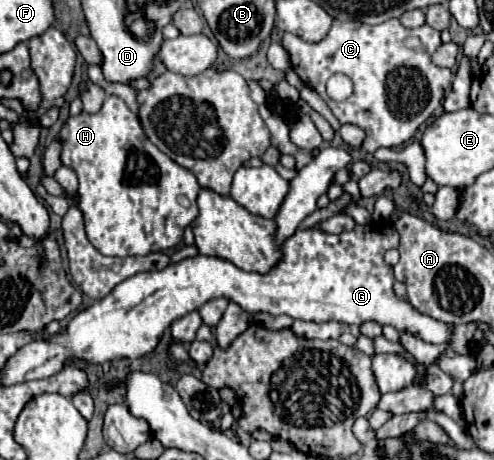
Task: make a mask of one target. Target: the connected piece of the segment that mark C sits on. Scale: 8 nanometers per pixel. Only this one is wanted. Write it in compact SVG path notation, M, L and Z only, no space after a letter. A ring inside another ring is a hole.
M335 20L327 38L319 44L309 44L295 34L283 36L283 48L289 52L291 66L297 76L309 88L319 92L341 124L355 124L365 130L365 152L375 152L381 146L399 148L439 108L445 88L451 84L451 70L441 68L431 60L439 46L441 36L431 26L405 28L401 22L395 22L389 30L381 30L381 24L371 26L353 20ZM409 36L417 36L421 40L421 48L407 48L405 38ZM337 72L347 74L353 82L353 94L343 102L331 100L325 92L327 80Z

